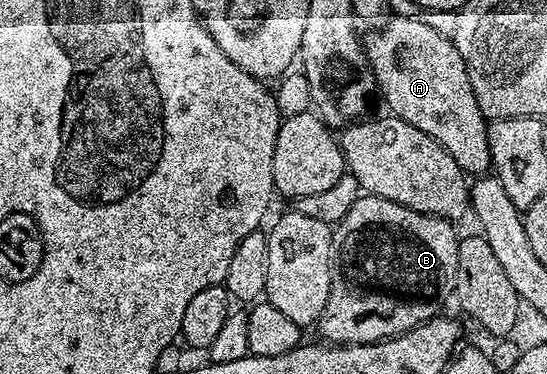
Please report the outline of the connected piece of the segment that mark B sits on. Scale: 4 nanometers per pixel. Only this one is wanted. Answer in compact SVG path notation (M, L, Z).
M362 194L354 202L340 223L335 225L332 234L332 281L330 282L330 298L326 298L326 306L322 310L318 321L318 329L325 341L330 344L373 344L379 340L389 340L401 336L403 332L414 330L420 324L425 324L433 316L441 315L444 299L453 295L458 274L458 246L461 237L456 236L457 225L442 216L431 216L418 210L410 210L410 206L402 206L398 202L390 202L381 196Z

